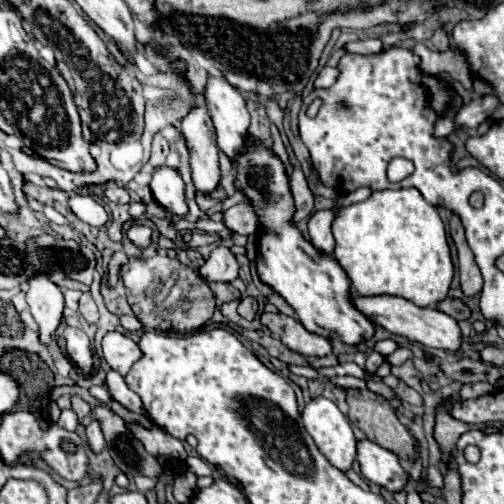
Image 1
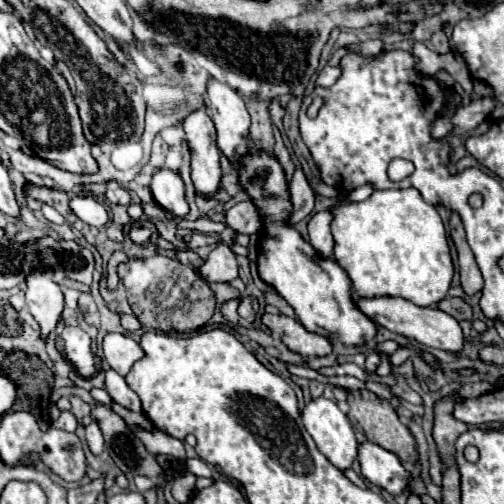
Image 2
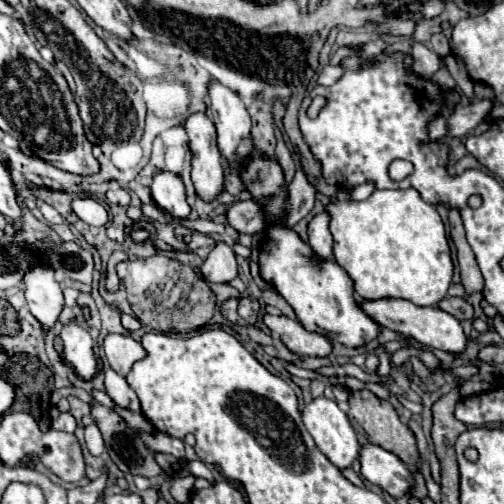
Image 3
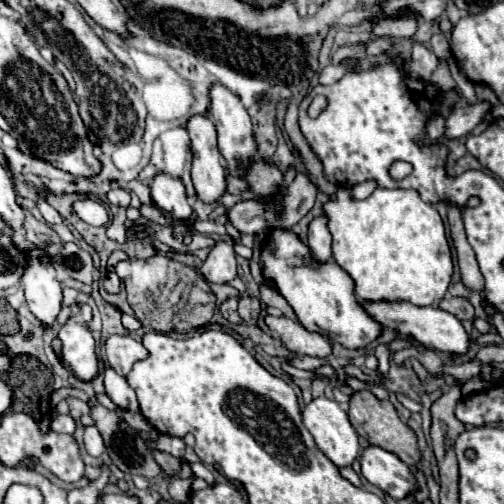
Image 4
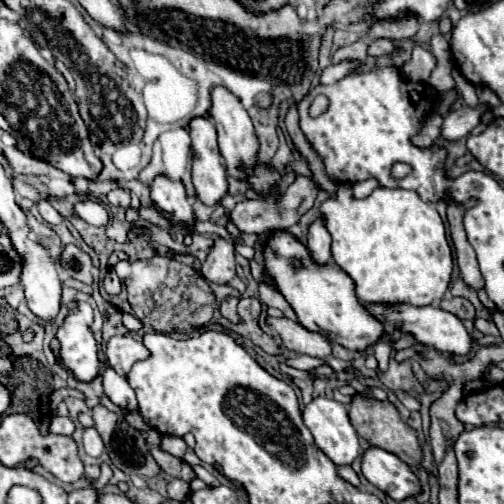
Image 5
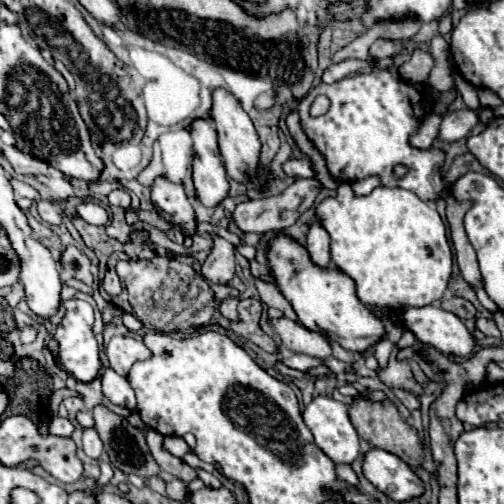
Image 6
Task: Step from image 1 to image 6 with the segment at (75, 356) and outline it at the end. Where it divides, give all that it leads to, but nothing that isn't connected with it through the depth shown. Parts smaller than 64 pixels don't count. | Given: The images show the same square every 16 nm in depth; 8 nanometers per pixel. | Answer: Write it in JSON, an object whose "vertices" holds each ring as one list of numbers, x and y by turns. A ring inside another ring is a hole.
{"vertices":[[68,300,68,302,62,302,62,306,66,306,66,316,64,316,62,324,54,332,54,338,60,344,58,362,76,380,90,382,90,380,94,380,98,376,100,366,102,366,100,358,98,358,98,342,96,342,96,338,92,334,92,322,94,322,92,306,88,302,82,302,82,300]]}

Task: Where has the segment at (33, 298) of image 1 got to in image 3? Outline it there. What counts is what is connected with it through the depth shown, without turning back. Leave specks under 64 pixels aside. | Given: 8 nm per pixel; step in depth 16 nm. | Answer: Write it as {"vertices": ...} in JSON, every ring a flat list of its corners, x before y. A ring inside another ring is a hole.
{"vertices":[[32,266,32,272,24,276,26,284,26,304,32,312,32,316,40,322,42,332,48,334,54,324,58,322,58,316,64,306,62,286,54,280,54,270,44,266]]}

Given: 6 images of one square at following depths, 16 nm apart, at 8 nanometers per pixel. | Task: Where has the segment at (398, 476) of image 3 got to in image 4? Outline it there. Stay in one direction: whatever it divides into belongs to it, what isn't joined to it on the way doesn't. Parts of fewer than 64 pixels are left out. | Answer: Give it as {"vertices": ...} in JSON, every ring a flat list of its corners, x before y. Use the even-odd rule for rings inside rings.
{"vertices":[[368,444,366,448,362,448,360,462,362,462,362,476,370,484,388,492,394,500,400,500,416,490,414,474,396,454,386,452,380,446]]}

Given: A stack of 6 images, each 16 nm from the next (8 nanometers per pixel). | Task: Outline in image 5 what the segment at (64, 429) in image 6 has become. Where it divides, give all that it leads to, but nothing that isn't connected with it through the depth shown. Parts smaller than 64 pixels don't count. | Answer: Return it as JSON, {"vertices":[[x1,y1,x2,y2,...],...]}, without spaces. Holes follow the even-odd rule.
{"vertices":[[58,416,50,424,50,432,56,432,56,434,72,434,74,432,74,420,70,416]]}

